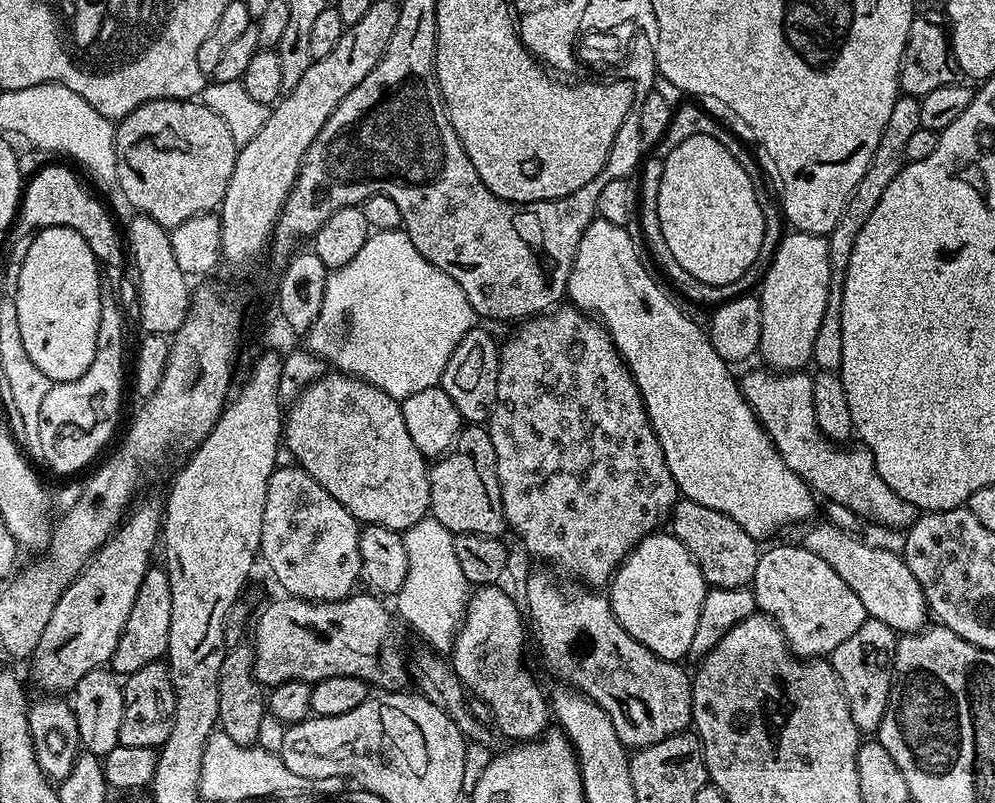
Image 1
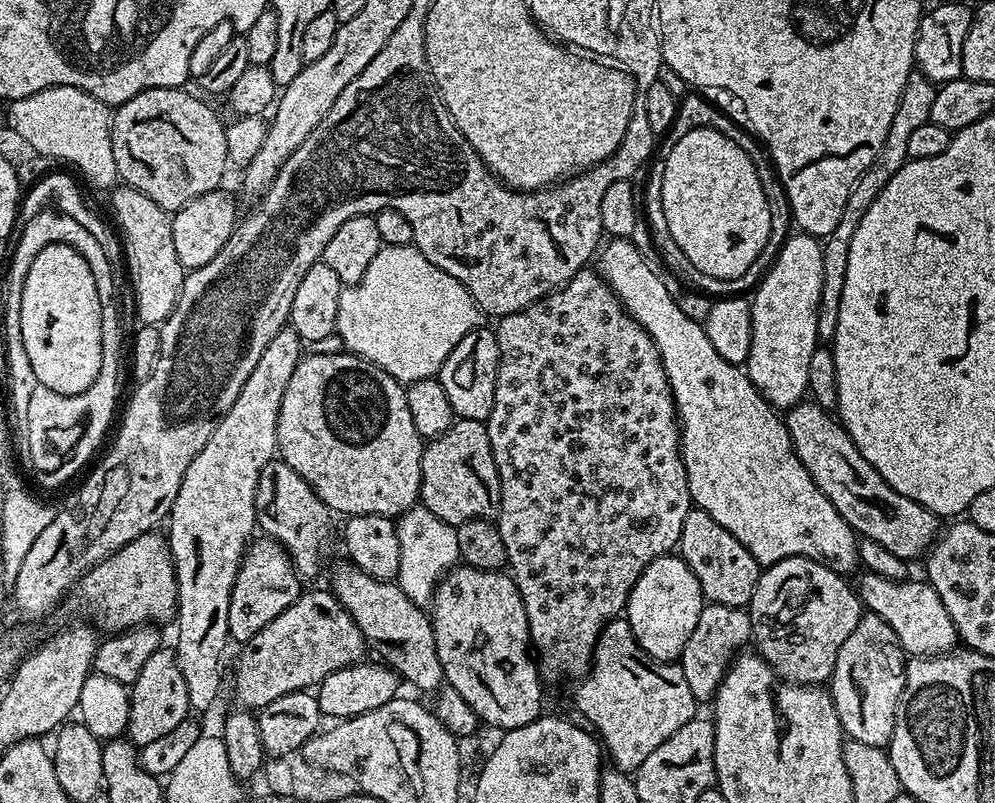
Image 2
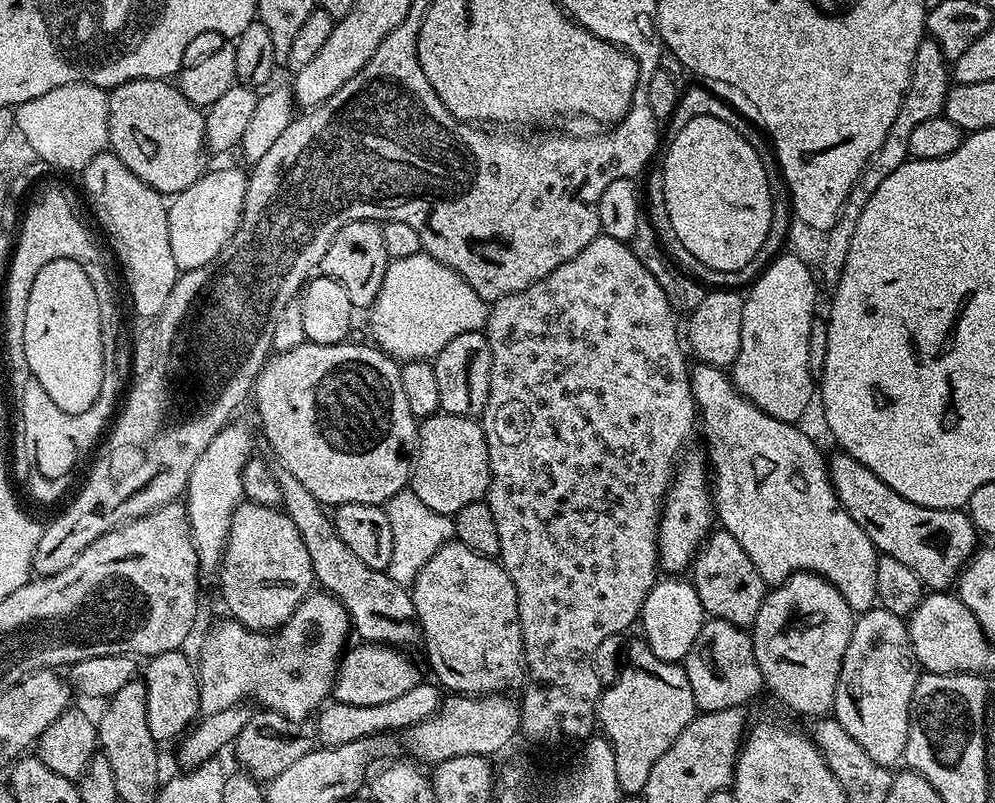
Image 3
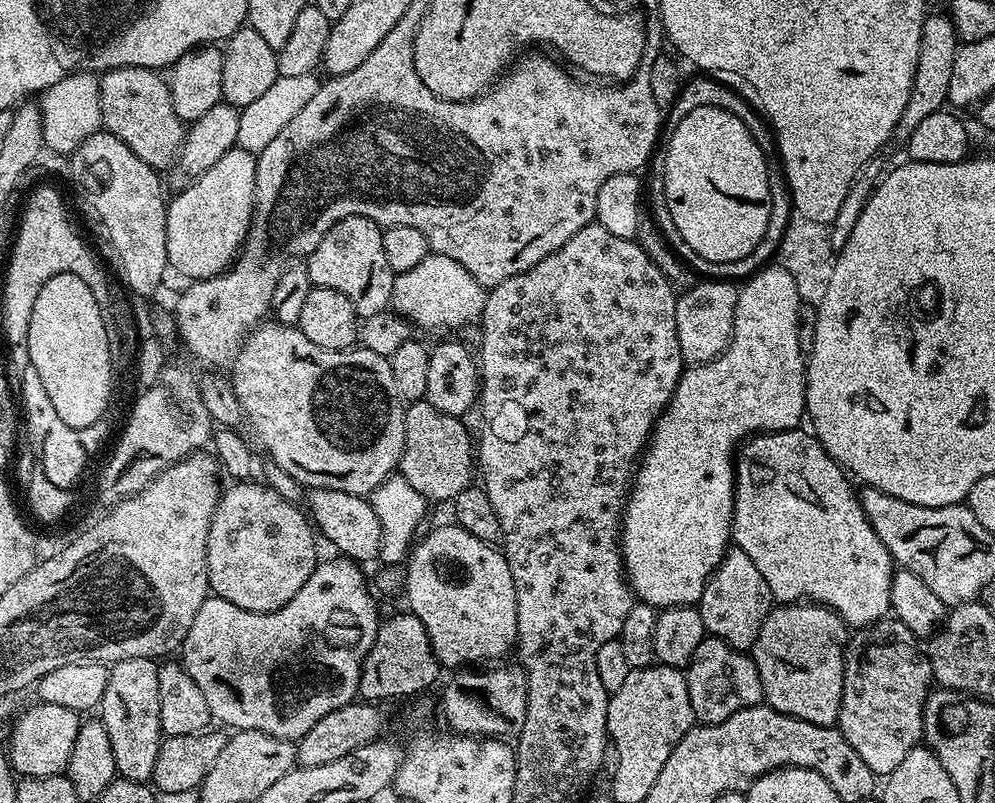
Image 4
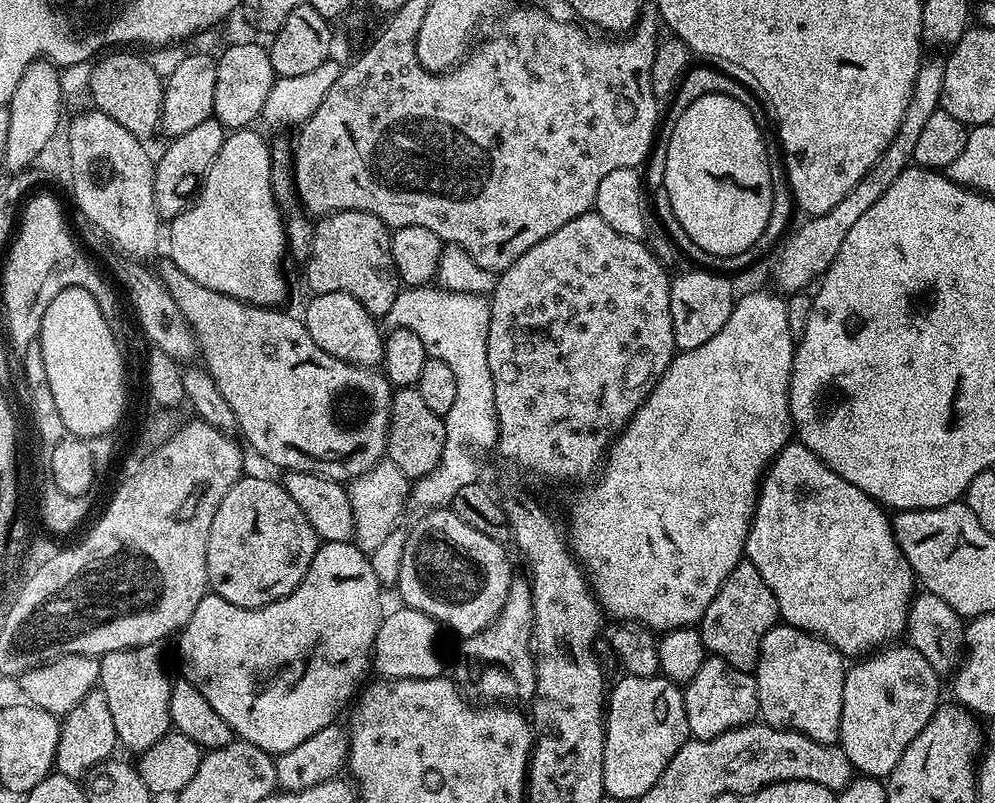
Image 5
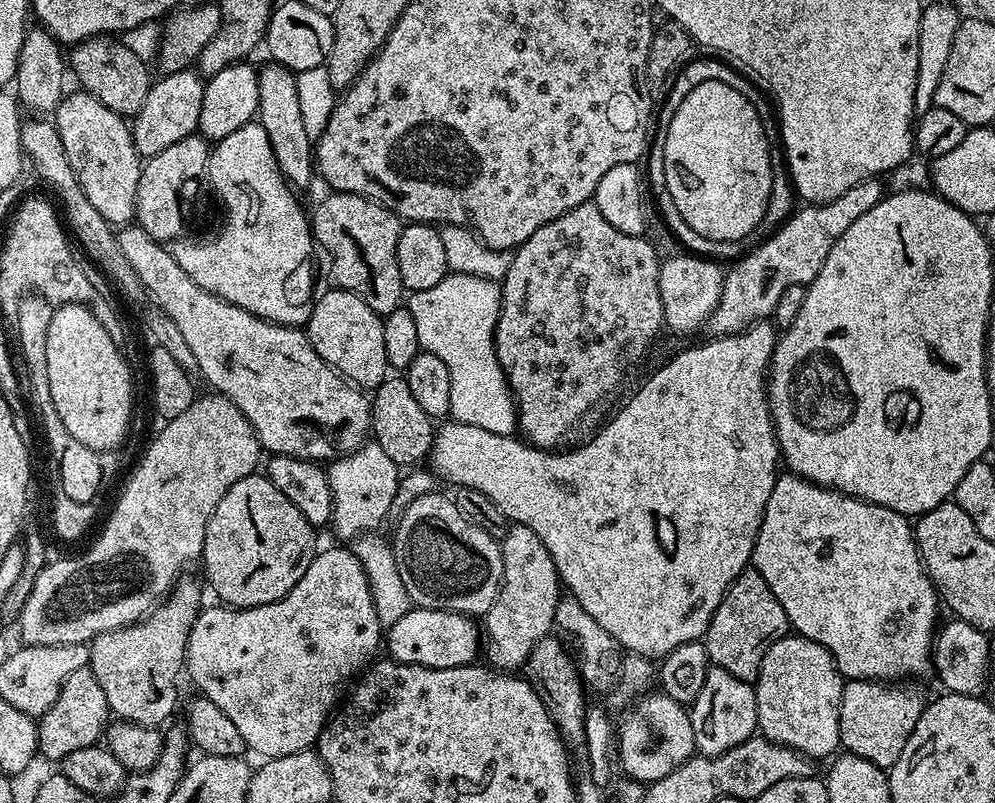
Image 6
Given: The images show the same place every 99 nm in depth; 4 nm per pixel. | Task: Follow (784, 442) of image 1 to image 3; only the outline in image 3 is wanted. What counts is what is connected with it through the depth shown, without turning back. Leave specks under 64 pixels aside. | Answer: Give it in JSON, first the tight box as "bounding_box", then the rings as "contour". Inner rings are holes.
{"bounding_box":[827,451,978,592],"contour":[[[842,451],[827,461],[828,477],[836,491],[840,504],[866,530],[866,538],[876,547],[877,553],[898,558],[918,574],[925,589],[943,592],[951,589],[964,564],[978,547],[978,533],[970,522],[967,511],[954,508],[927,508],[918,506],[902,494],[890,490],[878,474],[874,474],[862,462],[850,458]]]}

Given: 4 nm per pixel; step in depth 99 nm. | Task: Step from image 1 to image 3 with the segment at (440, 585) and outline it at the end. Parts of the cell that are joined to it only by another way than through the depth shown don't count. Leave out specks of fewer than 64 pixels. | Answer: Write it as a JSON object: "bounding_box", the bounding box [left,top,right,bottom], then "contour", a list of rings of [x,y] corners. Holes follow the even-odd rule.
{"bounding_box":[386,490,456,586],"contour":[[[410,490],[394,494],[394,498],[387,502],[386,511],[390,518],[390,530],[394,534],[394,551],[390,554],[386,571],[390,578],[394,578],[394,582],[411,586],[418,578],[422,566],[426,566],[426,562],[438,554],[443,544],[455,537],[456,525],[453,517],[430,510],[430,506],[426,506],[426,502],[422,502],[422,498]]]}

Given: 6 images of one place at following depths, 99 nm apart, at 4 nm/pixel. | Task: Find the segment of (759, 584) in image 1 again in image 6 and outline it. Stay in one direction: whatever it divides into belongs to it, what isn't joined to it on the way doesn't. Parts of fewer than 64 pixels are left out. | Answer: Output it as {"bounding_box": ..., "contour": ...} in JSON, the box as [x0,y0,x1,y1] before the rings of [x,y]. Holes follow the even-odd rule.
{"bounding_box":[754,634,845,758],"contour":[[[799,634],[782,637],[766,650],[766,658],[762,658],[760,673],[754,682],[759,735],[774,744],[798,750],[809,758],[831,757],[840,748],[840,707],[845,683],[845,677],[836,669],[834,658],[821,644]]]}

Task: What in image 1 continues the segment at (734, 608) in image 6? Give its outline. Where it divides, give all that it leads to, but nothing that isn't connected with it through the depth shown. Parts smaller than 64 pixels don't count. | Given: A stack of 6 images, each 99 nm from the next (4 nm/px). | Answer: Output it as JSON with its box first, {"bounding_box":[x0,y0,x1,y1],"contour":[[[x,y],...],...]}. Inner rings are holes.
{"bounding_box":[670,498,761,588],"contour":[[[680,498],[672,508],[670,531],[679,538],[682,546],[686,546],[686,550],[690,550],[694,562],[698,562],[698,570],[702,570],[702,578],[711,587],[743,588],[751,585],[761,549],[758,541],[746,534],[734,518],[708,505]]]}

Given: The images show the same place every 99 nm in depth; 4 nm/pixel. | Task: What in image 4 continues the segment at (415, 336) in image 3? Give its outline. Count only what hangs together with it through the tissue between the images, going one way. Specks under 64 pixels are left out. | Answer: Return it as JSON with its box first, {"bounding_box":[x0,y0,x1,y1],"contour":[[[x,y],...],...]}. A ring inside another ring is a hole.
{"bounding_box":[391,254,487,328],"contour":[[[429,254],[414,270],[399,273],[392,291],[391,307],[413,325],[424,328],[460,328],[479,321],[487,291],[454,258]]]}

